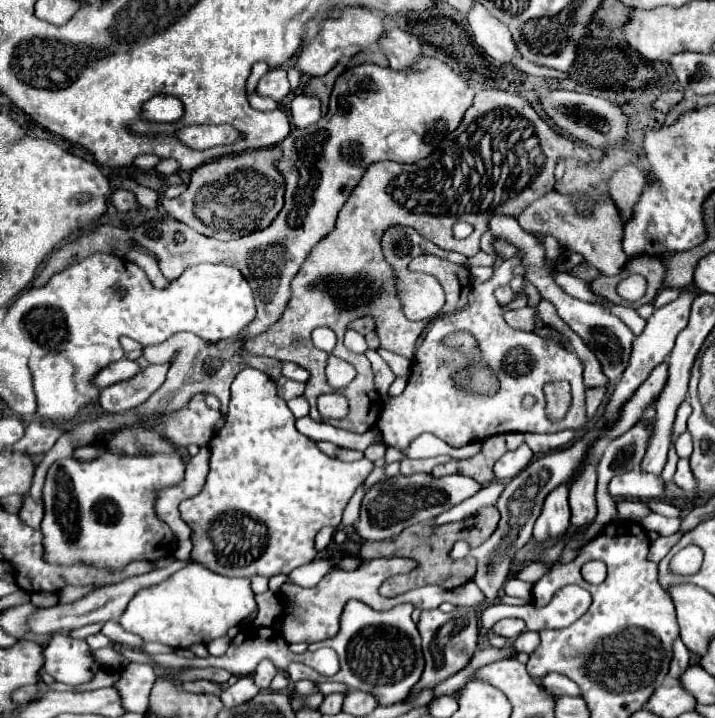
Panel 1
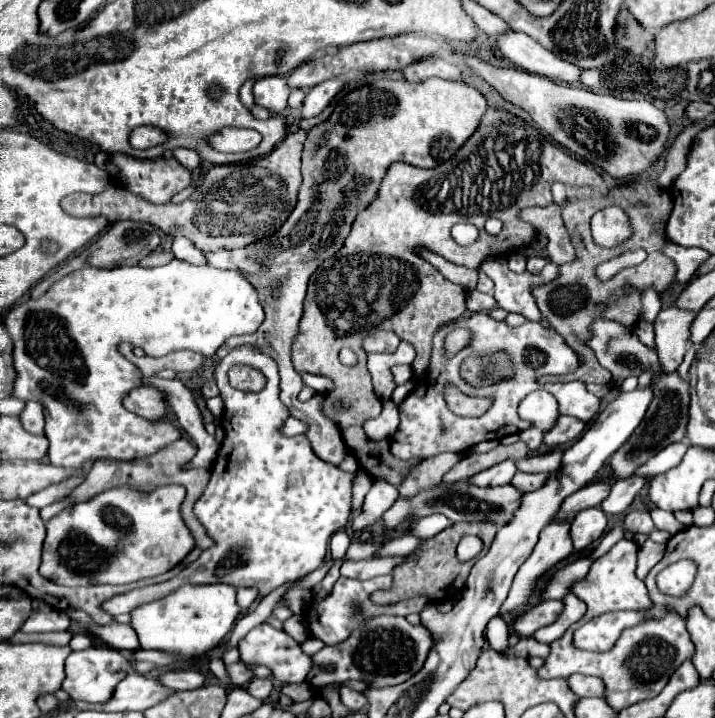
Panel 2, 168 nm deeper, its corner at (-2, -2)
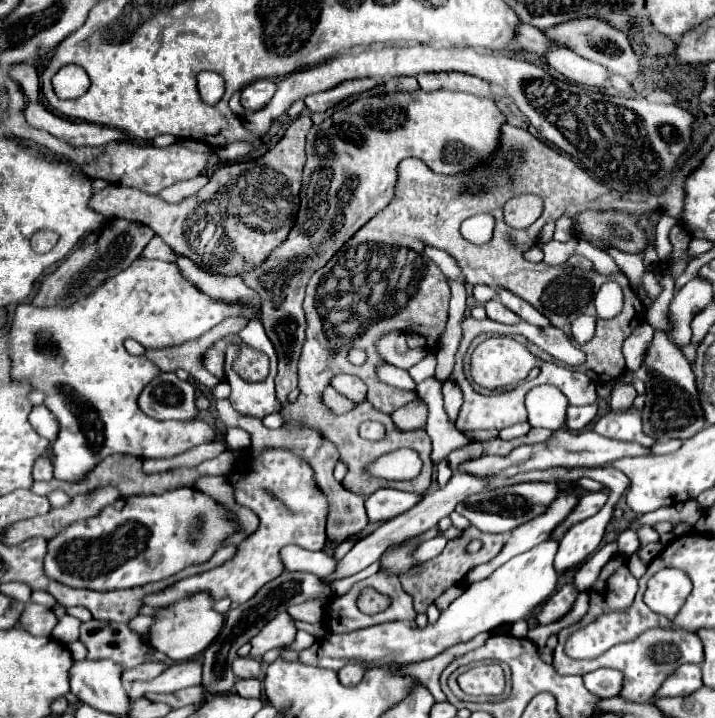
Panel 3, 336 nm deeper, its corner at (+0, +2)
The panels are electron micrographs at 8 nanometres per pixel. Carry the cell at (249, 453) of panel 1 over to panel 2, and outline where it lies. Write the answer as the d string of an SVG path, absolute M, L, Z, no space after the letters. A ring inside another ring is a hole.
M237 346L233 348L227 358L219 360L213 378L221 390L221 398L225 402L225 412L221 416L221 424L225 430L223 446L217 454L215 466L211 468L211 480L201 494L201 498L195 504L195 514L207 528L209 536L215 540L215 546L209 550L203 550L199 560L191 562L187 570L183 570L177 578L173 578L169 584L155 584L131 590L127 594L119 594L103 604L103 610L109 614L125 614L135 610L137 606L143 606L147 602L155 602L165 598L167 594L175 592L183 584L231 584L235 588L257 588L259 596L267 596L275 588L297 580L303 574L309 574L311 570L319 568L325 560L329 538L345 528L349 516L351 516L351 484L353 476L349 472L339 470L337 466L331 466L327 462L321 462L311 450L311 444L305 436L293 436L287 438L279 434L279 426L289 418L287 406L279 400L279 374L277 364L271 356L263 354L255 346ZM233 364L247 364L255 366L267 376L267 386L261 392L241 392L229 386L227 370Z

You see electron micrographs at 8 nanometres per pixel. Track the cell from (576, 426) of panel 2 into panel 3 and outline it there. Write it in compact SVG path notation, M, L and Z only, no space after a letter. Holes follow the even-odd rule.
M593 404L593 406L569 406L565 430L573 430L573 432L583 430L587 424L593 422L593 418L597 416L597 410L599 410L597 404Z

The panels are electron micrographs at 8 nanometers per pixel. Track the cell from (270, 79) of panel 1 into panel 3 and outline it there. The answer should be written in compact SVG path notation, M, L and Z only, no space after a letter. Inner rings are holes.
M257 80L241 90L241 104L245 112L257 112L261 106L267 106L275 94L275 82L273 80Z

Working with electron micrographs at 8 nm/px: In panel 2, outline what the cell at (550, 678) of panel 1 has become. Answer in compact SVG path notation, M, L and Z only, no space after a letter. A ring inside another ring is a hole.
M573 674L567 678L571 690L575 690L575 694L579 694L581 698L585 696L605 696L605 684L601 678L597 676L581 676L581 674Z

